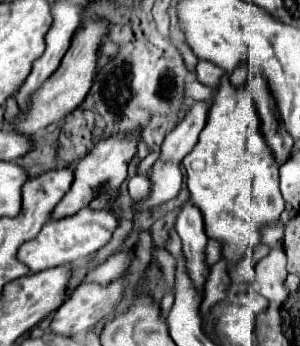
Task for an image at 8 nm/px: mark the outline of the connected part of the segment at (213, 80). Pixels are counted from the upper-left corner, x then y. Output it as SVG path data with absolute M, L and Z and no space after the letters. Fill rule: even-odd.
M204 63L204 65L196 67L196 75L198 75L200 83L210 85L210 87L218 87L218 81L224 75L224 71L218 69L214 63Z

